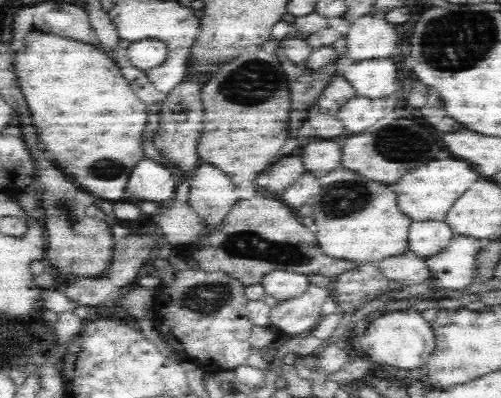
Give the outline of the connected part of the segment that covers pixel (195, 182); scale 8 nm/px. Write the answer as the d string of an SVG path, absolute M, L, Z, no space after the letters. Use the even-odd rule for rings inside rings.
M202 163L194 170L189 183L188 205L210 228L217 226L239 200L230 177L208 163Z

